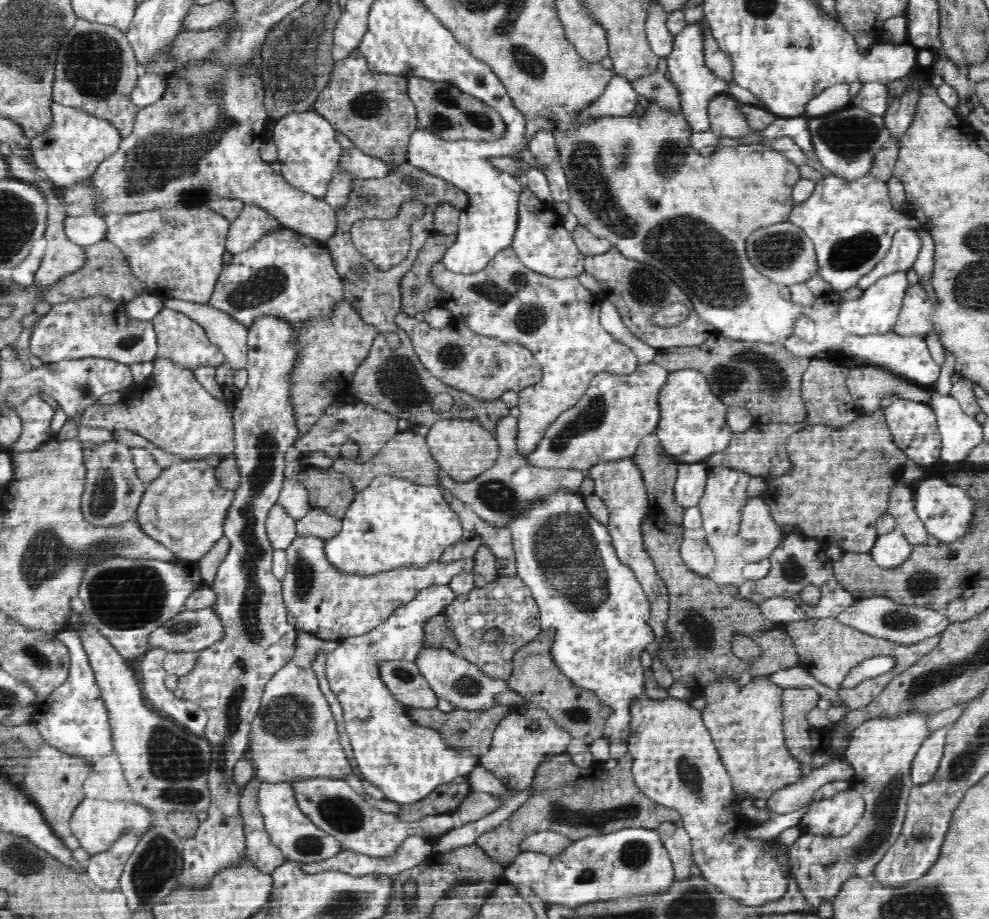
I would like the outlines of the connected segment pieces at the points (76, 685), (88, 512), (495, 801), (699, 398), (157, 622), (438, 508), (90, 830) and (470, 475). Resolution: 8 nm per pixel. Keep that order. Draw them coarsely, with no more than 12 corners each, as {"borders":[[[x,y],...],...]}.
{"borders":[[[78,633],[69,678],[30,722],[47,744],[94,765],[113,753],[108,709]],[[82,441],[88,524],[128,521],[140,504],[129,447]],[[470,792],[453,814],[460,825],[500,808],[498,795]],[[700,371],[671,372],[656,434],[680,464],[735,434]],[[110,558],[82,616],[123,656],[180,614],[198,561]],[[432,485],[355,492],[328,562],[376,574],[436,562],[463,536]],[[86,797],[70,822],[79,847],[95,855],[126,832],[150,826],[140,803]],[[440,420],[425,442],[440,471],[472,481],[500,452],[476,420]]]}

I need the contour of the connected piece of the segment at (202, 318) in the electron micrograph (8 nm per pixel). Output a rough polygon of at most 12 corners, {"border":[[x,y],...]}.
{"border":[[163,299],[196,321],[232,369],[247,365],[249,328],[210,305]]}

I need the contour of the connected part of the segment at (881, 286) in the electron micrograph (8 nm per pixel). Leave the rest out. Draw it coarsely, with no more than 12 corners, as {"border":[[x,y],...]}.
{"border":[[906,271],[882,276],[840,306],[840,324],[860,336],[892,331]]}

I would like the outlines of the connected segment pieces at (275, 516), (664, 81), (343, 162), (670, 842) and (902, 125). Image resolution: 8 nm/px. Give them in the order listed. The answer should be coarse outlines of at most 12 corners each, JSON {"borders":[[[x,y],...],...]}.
{"borders":[[[278,504],[265,527],[272,549],[286,551],[297,538],[296,521]],[[668,61],[631,85],[660,107],[682,111],[682,99],[665,77]],[[348,137],[339,166],[356,178],[380,178],[400,164],[364,154]],[[678,827],[661,839],[675,880],[686,880],[693,863],[691,837]],[[918,91],[892,99],[883,116],[891,142],[899,142],[916,116]]]}

